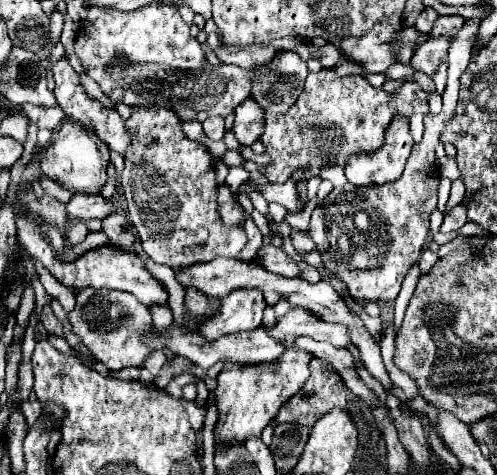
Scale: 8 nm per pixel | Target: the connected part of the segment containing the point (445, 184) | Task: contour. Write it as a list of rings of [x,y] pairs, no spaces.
[[[442,176],[439,177],[439,180],[440,181],[439,181],[439,186],[438,186],[437,208],[441,213],[444,214],[445,204],[447,203],[449,199],[452,182],[449,179]]]

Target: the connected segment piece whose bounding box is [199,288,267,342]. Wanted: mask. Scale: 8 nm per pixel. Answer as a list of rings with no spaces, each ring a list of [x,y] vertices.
[[[239,288],[221,298],[219,310],[199,324],[199,334],[211,342],[225,334],[253,330],[261,324],[265,306],[259,288]]]

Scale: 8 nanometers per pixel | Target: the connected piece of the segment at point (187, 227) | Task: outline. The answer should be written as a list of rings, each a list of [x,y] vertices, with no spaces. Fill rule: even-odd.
[[[133,108],[133,114],[127,120],[127,128],[131,132],[131,146],[125,154],[121,184],[127,202],[127,216],[137,230],[145,254],[151,256],[155,264],[165,264],[175,272],[215,260],[217,256],[237,258],[237,254],[247,246],[247,236],[243,228],[227,228],[219,218],[215,202],[217,182],[213,156],[209,154],[209,150],[199,142],[191,142],[181,130],[181,120],[165,108]]]

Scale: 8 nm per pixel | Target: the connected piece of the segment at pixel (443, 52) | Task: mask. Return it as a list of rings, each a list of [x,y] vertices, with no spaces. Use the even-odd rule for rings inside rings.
[[[449,36],[429,38],[415,50],[415,56],[411,58],[411,66],[419,72],[425,72],[435,82],[439,94],[443,94],[447,86],[447,50],[451,44],[453,38]]]

